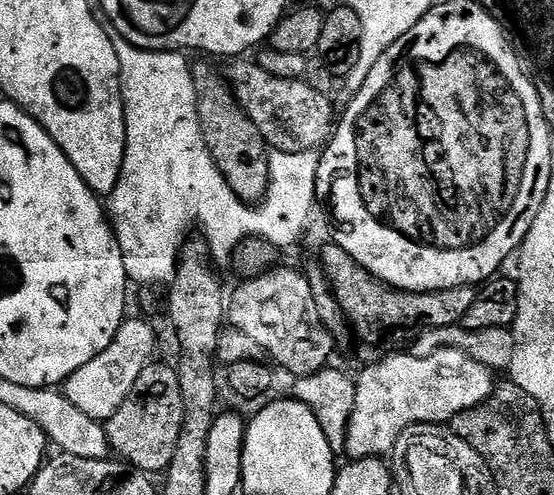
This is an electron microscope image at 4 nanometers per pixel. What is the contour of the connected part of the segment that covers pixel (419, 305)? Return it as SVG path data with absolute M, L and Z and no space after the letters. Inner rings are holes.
M328 244L324 248L321 265L327 277L333 280L337 300L341 304L345 316L351 322L353 338L357 343L357 350L359 346L359 358L363 364L383 362L392 354L406 351L411 343L427 330L460 325L465 312L469 312L469 308L473 308L473 300L476 296L476 291L469 286L434 290L428 294L413 294L410 290L399 290L396 286L391 286L388 282L373 277L368 270L361 268L361 264L357 264L357 260L353 260L353 256L349 256L349 252L345 252L345 248L334 244Z

